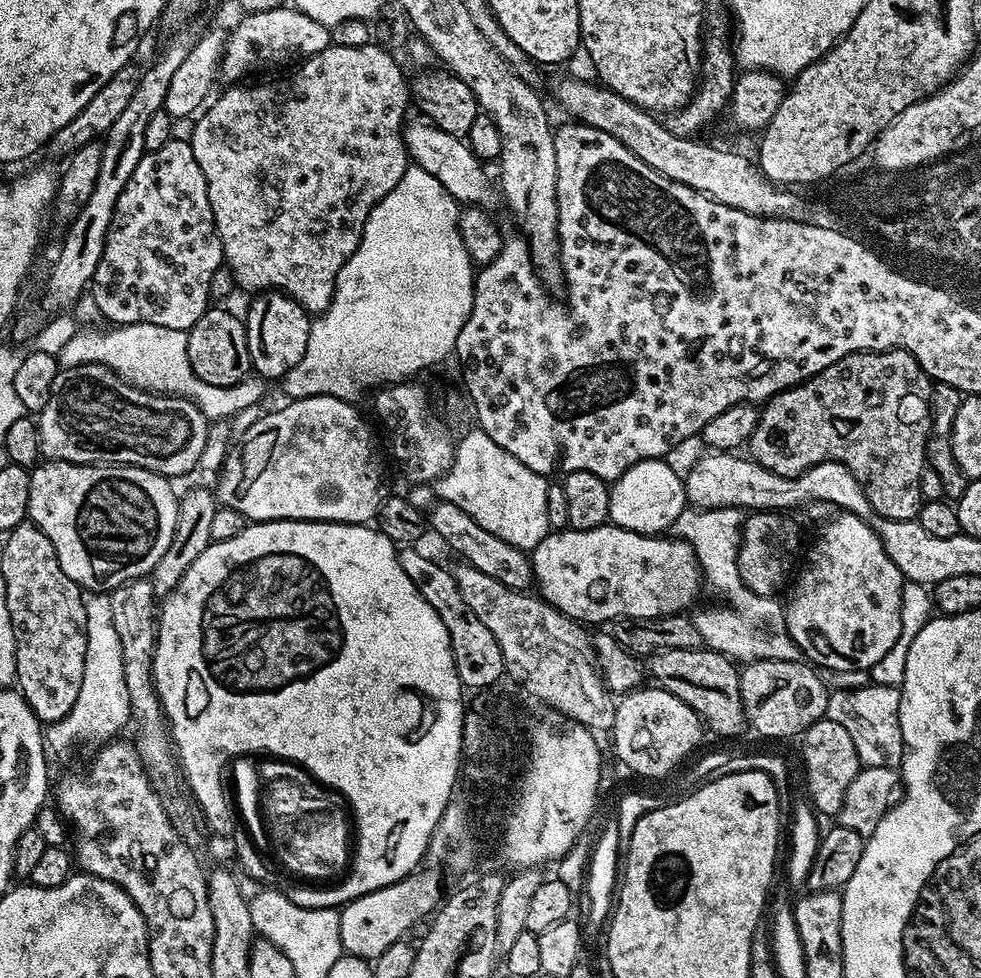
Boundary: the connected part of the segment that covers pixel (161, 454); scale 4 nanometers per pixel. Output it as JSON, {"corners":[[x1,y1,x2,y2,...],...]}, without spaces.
{"corners":[[83,364,66,368,56,375,54,390,50,402,38,413,38,427,40,429,40,455,45,461,65,460,71,464,133,464,135,468,145,468,151,472,159,472,162,476,177,478,183,472,188,472,199,465,202,458,203,447,206,446,207,432,210,421,191,399,183,396,165,396,158,392,148,392,145,388,136,388,133,384,123,380,117,372,111,372,110,369,102,367,101,364]]}

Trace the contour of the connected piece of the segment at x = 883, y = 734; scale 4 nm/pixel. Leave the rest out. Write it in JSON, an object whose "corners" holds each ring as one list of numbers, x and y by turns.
{"corners":[[873,682,866,683,865,688,844,688,841,692,833,691,828,698,827,719,838,722,854,738,854,750,858,750,858,758,863,767,886,766,899,769,904,761,904,739,902,726,898,722,900,709,900,689,890,685,880,685]]}

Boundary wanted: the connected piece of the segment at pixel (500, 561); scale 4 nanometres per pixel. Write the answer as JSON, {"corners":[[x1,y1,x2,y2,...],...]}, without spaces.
{"corners":[[437,499,432,508,426,512,426,524,432,528,460,555,463,563,482,570,482,574,490,574,490,578,498,578,498,582,510,586,516,591,527,591,533,585,532,564,529,555,521,548,510,546,502,538,494,538,488,530,482,530,466,510,458,510,454,502]]}

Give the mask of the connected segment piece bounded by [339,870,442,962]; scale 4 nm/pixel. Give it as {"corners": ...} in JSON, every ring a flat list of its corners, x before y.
{"corners":[[417,870,404,880,382,890,374,890,357,900,350,900,339,909,340,937,344,952,374,962,390,946,401,943,420,919,431,917,441,903,440,876,436,872]]}

